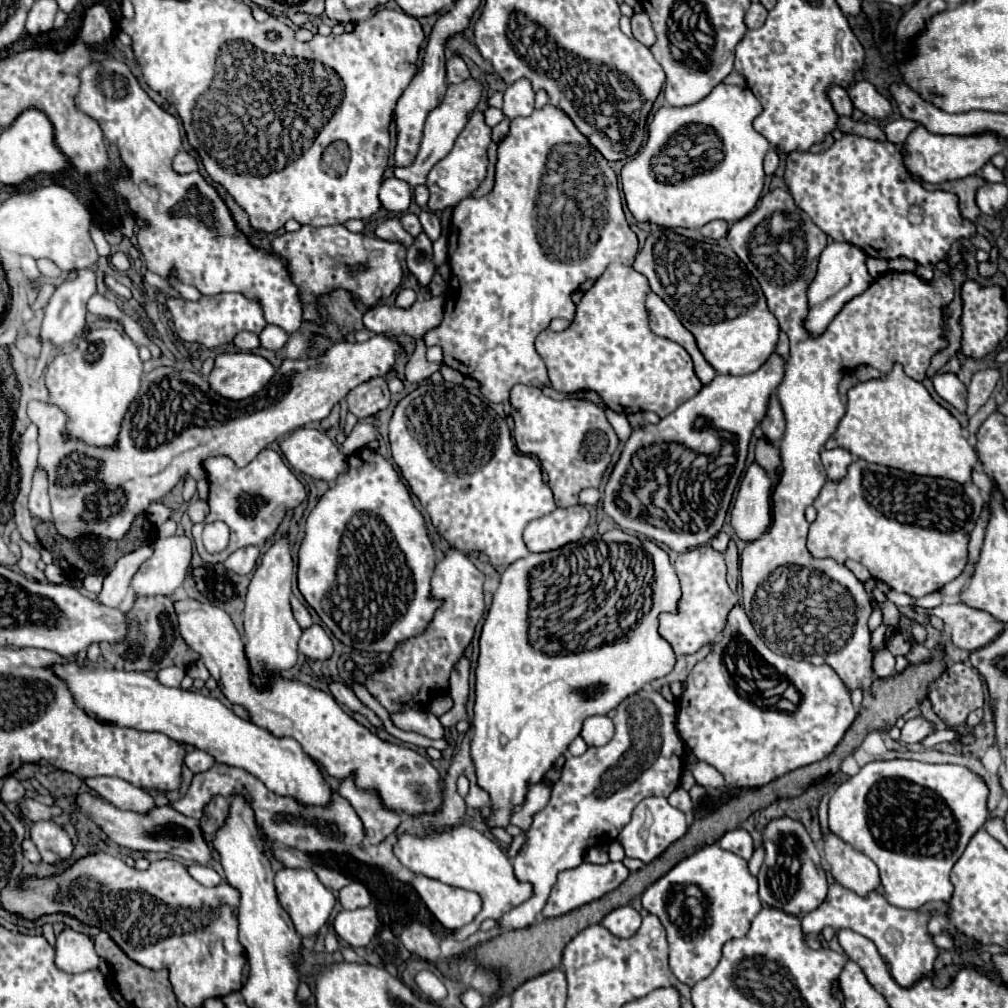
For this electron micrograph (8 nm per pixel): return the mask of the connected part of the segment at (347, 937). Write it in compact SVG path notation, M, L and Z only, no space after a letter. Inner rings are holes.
M359 907L341 911L333 923L337 935L351 947L365 947L377 931L377 911L373 907Z

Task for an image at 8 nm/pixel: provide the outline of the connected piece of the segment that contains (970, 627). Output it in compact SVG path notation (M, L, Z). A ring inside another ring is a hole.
M965 603L939 605L931 609L933 615L939 615L951 631L951 641L967 651L975 651L991 643L1005 627L999 619L983 609L973 609Z

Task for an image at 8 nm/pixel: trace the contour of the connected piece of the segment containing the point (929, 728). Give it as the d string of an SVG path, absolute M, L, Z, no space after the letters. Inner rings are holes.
M913 717L905 723L905 727L901 729L901 739L899 743L919 743L923 741L929 733L933 733L933 723L929 723L923 717Z

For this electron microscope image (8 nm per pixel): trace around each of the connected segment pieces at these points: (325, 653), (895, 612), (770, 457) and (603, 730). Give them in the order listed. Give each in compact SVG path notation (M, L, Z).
M321 625L309 627L299 639L299 653L313 661L325 661L333 655L333 643Z
M885 599L883 603L879 603L879 601L871 601L871 607L875 609L875 607L879 607L881 609L881 613L883 613L883 623L885 625L893 625L893 627L899 627L899 621L901 621L901 613L899 613L899 609L889 601L889 599Z
M759 439L757 449L755 449L755 457L757 457L757 463L761 463L761 467L765 467L765 471L769 471L773 475L773 479L777 481L779 467L781 467L779 449L775 445L771 445L767 439Z
M603 715L603 717L589 717L585 723L583 723L583 731L581 731L581 737L587 741L587 745L605 745L615 733L615 725L613 721Z

